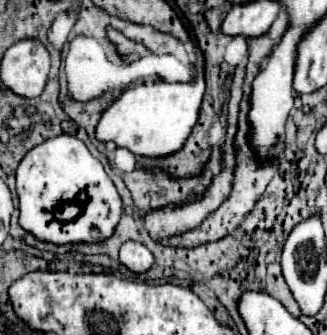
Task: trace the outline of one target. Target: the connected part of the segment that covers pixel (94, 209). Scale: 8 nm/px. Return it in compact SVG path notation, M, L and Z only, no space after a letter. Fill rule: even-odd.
M66 133L46 139L24 155L16 169L16 193L20 199L20 225L34 237L56 245L104 241L114 233L122 215L122 199L102 163L92 157L78 137ZM80 167L84 167L84 175L80 175Z

